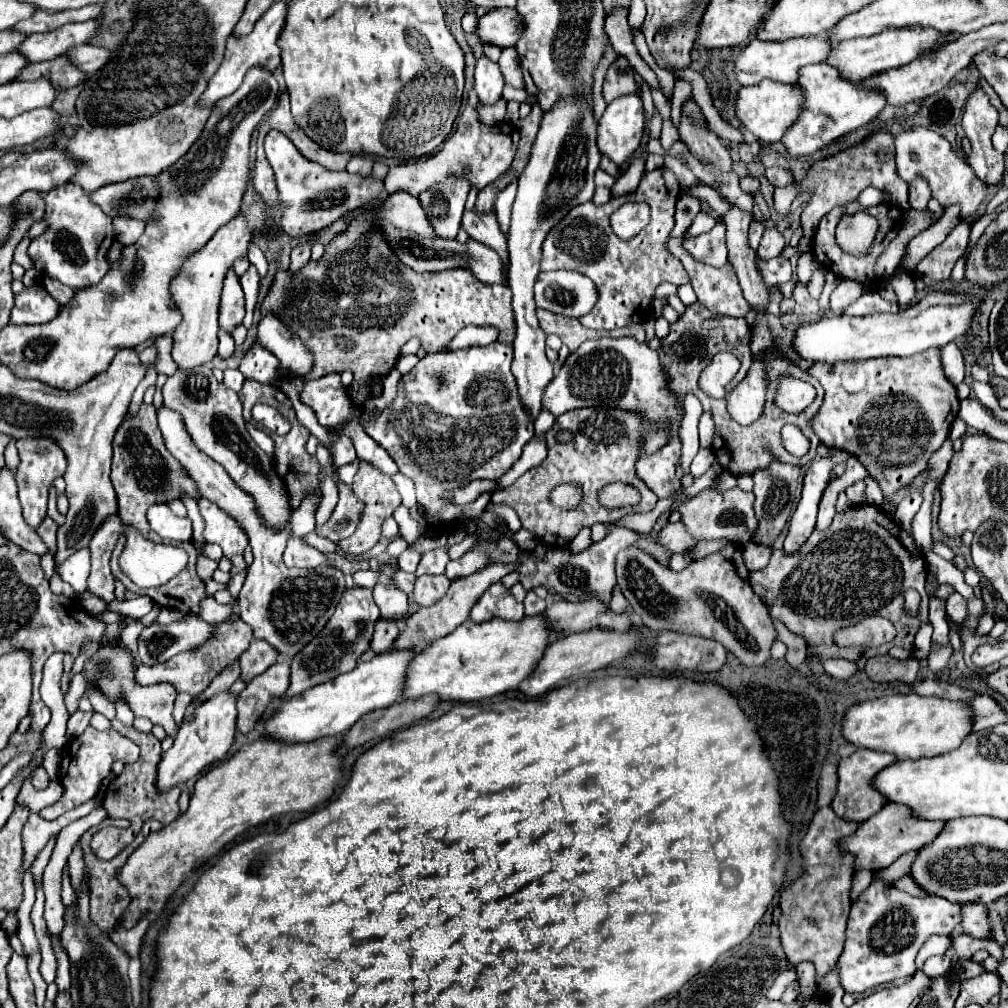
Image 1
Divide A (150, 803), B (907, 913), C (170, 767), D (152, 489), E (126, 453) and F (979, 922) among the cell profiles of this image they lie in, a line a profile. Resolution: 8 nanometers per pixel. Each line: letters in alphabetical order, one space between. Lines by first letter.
A
B
C
D E
F

